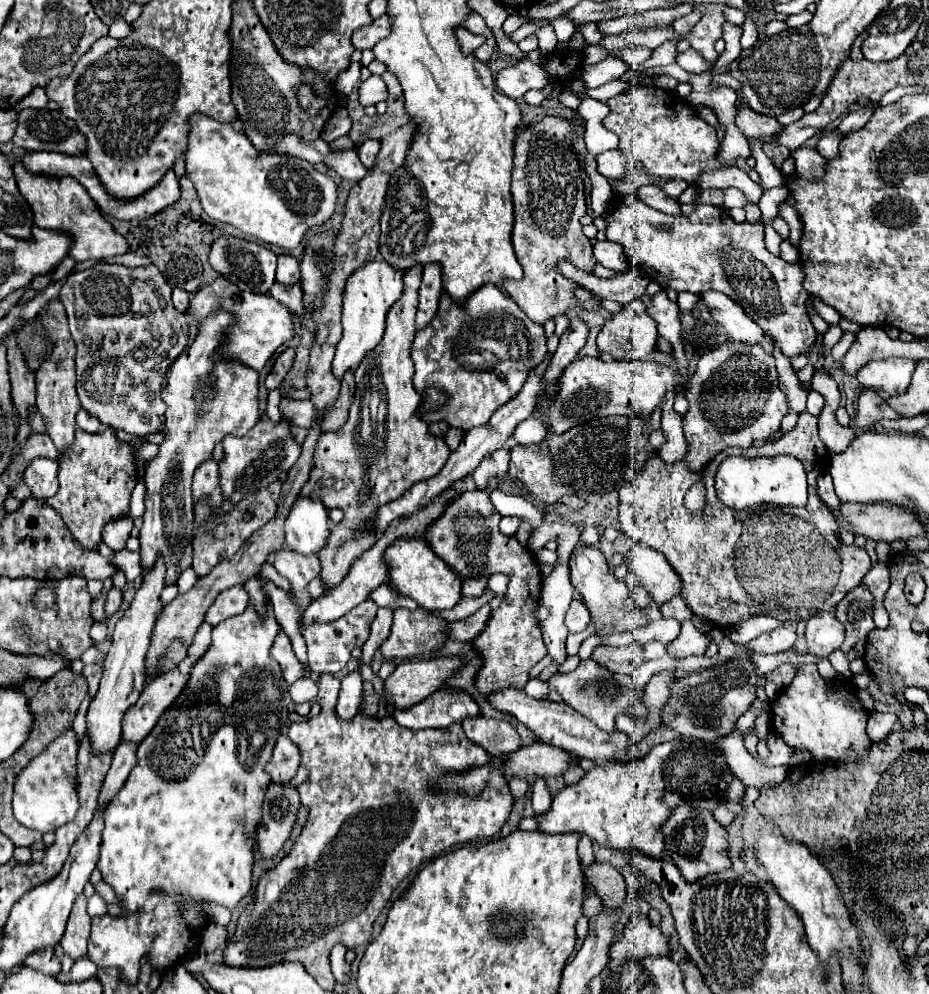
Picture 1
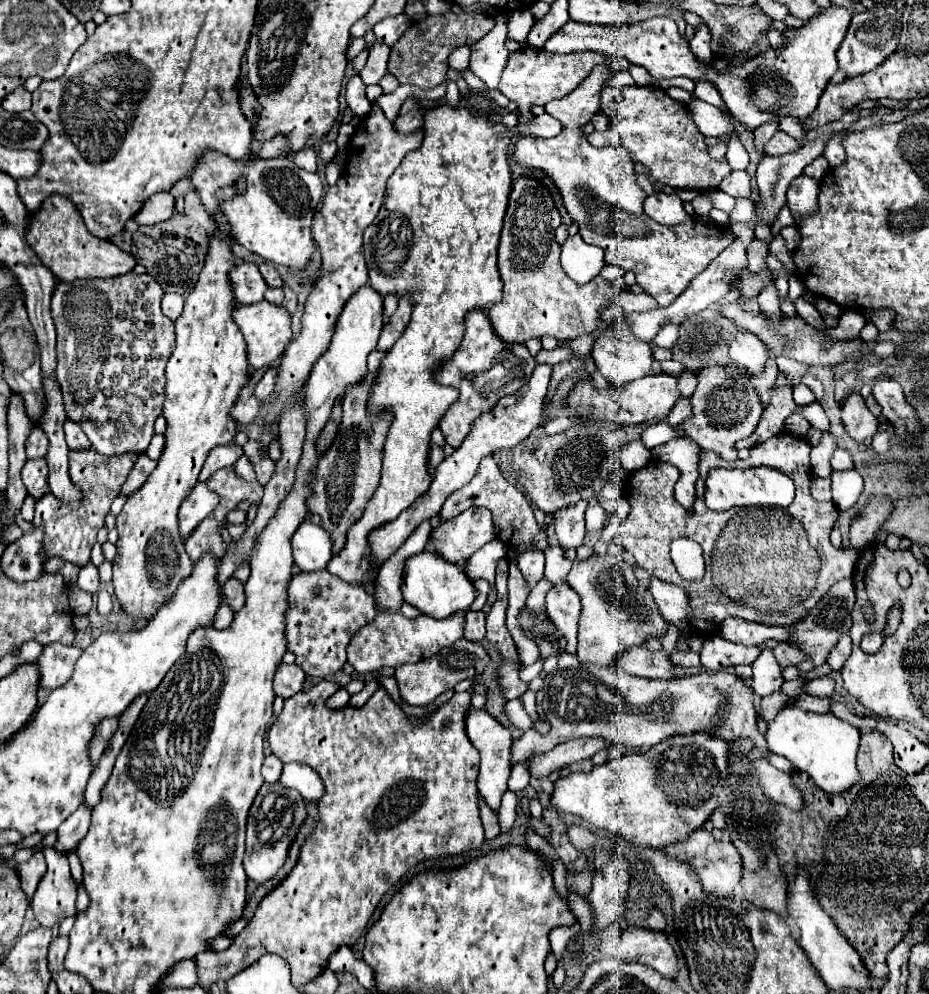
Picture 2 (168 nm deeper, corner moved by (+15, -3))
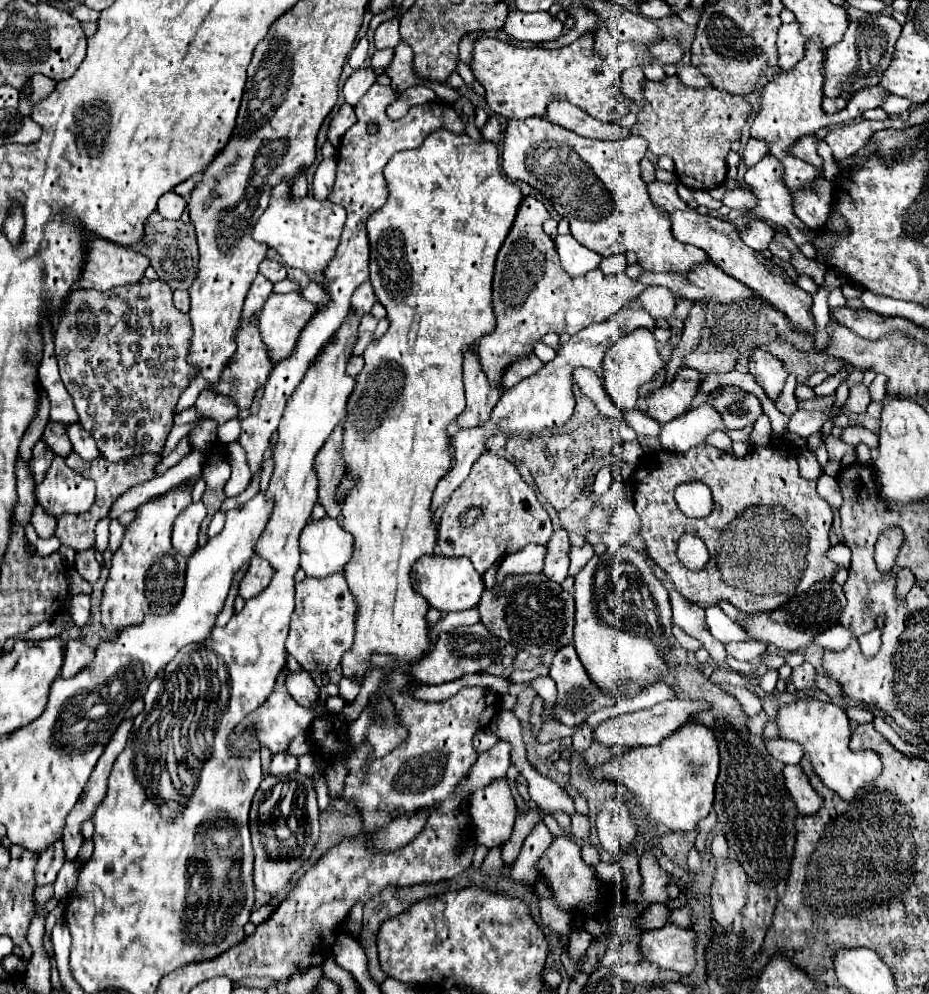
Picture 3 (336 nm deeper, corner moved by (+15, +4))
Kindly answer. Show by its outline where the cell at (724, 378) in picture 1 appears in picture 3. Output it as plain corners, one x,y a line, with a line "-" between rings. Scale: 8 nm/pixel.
727,393
715,399
715,409
723,417
727,429
743,429
757,421
763,415
763,407
753,393

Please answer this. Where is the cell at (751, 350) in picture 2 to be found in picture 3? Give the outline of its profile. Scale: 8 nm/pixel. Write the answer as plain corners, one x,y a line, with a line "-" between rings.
757,349
749,363
749,373
765,389
767,397
775,403
775,399
781,395
785,379
787,379
787,371
783,369
781,361
775,359
771,353

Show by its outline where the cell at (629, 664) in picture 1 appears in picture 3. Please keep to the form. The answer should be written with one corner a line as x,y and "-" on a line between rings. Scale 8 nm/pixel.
679,665
677,669
671,669
667,683
685,699
705,699
715,705
715,713
701,713
697,717
701,723
713,725
719,741
721,767
715,785
713,811
717,813
725,839
731,851
737,855
737,861
743,865
747,877
761,887
783,887
793,861
795,819
799,815
785,787
785,765
767,751
761,735
753,735
747,729
747,713
743,711
741,703
703,677
697,667

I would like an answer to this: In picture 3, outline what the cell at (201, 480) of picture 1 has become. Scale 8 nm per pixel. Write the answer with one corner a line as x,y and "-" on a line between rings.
191,503
175,521
173,525
173,533
171,533
171,541
173,541
173,549
183,555
183,557
191,557
195,553
197,545
197,533
201,527
201,521
205,519
207,509
203,503

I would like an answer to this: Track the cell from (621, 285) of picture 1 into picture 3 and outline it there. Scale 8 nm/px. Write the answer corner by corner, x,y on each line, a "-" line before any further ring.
649,287
641,293
639,303
655,319
671,319
675,311
675,295
663,287

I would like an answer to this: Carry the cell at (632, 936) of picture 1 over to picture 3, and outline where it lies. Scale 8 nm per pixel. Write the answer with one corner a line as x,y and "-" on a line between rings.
667,923
661,929
643,933
641,951
647,961
659,965
661,969
671,969
689,975
697,965
695,939
695,931

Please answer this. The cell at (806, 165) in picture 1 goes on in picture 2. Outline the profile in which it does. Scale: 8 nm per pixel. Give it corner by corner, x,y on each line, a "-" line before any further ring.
797,176
789,190
787,190
787,206
791,208
791,214
795,222
799,222
803,216
817,212
817,192
819,184
811,176

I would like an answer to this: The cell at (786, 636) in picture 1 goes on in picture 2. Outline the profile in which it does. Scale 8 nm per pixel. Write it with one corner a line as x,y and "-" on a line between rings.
719,636
705,640
701,648
701,664
707,670
723,670
737,664
753,664
761,650
757,646
733,644

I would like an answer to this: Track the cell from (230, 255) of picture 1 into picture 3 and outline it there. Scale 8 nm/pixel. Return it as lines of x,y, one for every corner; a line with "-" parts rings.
257,275
257,279
253,281
253,285
251,285
251,289
249,289
249,293
247,293
247,297
245,297
243,315
241,315
241,321
239,321
239,329
237,329
237,333
235,333
237,351
235,351
235,355
231,357
229,365
223,369
221,381
217,381
215,385
211,385
209,381
203,381
203,377
195,377
195,379
189,383
189,387
185,389
185,393
181,395
181,401
177,403
177,413
181,413
181,411
187,409
187,407
193,407
197,395
199,395
203,389
213,389
213,391
219,393
219,395
227,395
227,397
231,397
231,399
235,401
235,405
237,405
239,409
249,409
249,405
251,405
253,399
255,399
257,389
261,389
261,387
265,385
265,381
267,381
271,369
275,367
275,363
273,363
273,359
271,359
271,355
269,355
269,349
267,349
267,347
263,345
263,341
261,341
261,333
259,333
259,325
257,325
257,315
259,315
261,307
265,305
267,297
271,295
271,291
273,291
273,283
271,283
271,281
265,281
265,277

